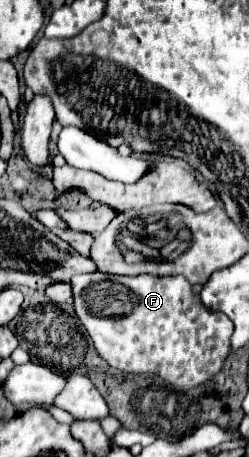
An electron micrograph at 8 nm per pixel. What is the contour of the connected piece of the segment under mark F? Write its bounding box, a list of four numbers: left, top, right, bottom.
[69,271,233,389]

